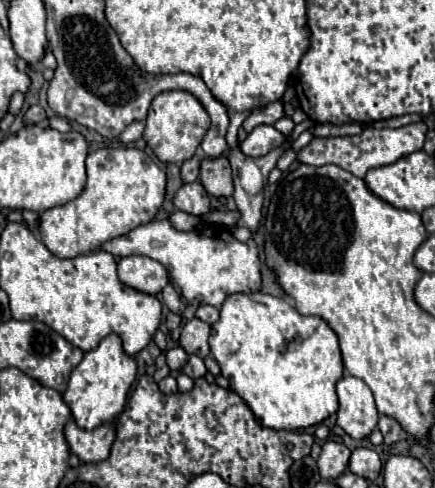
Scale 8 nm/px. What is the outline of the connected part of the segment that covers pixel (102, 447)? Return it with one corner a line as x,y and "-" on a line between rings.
69,420
65,424
65,438
71,452
75,452
83,462
101,462
109,456
111,444
115,440
115,430
111,424
83,430
75,424
75,420

